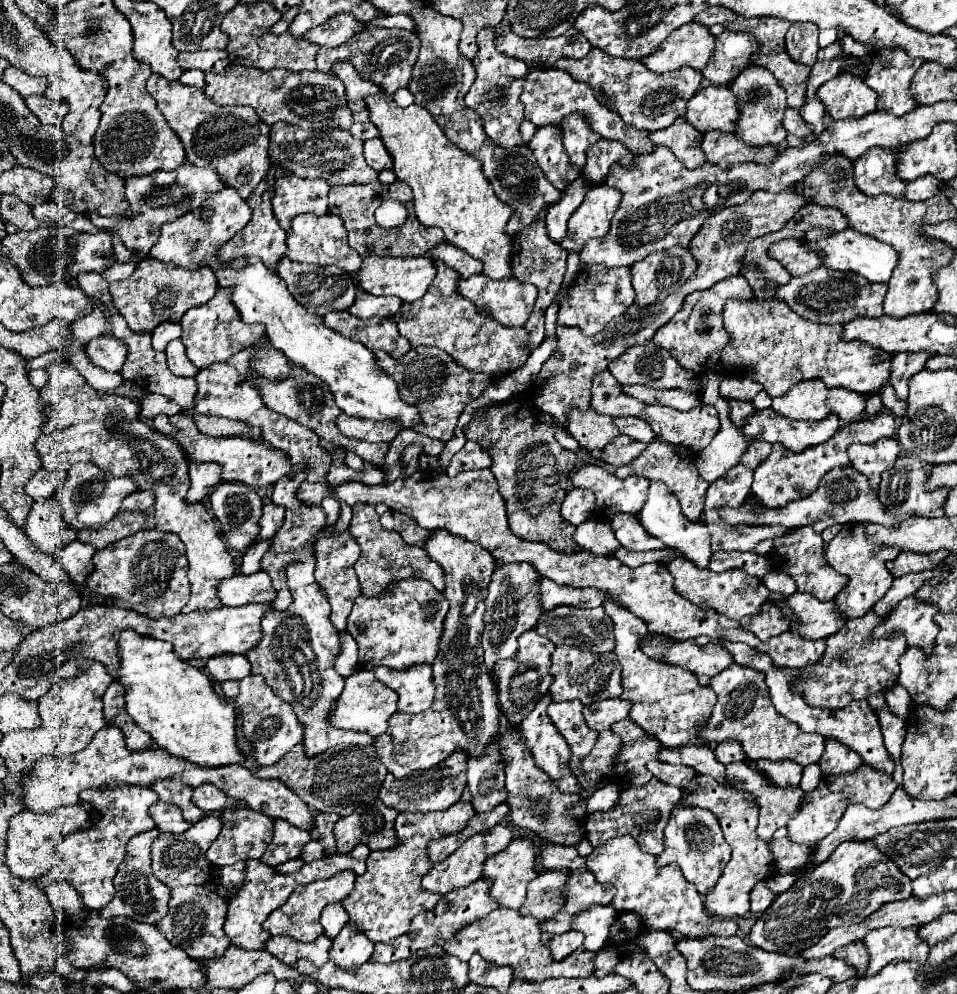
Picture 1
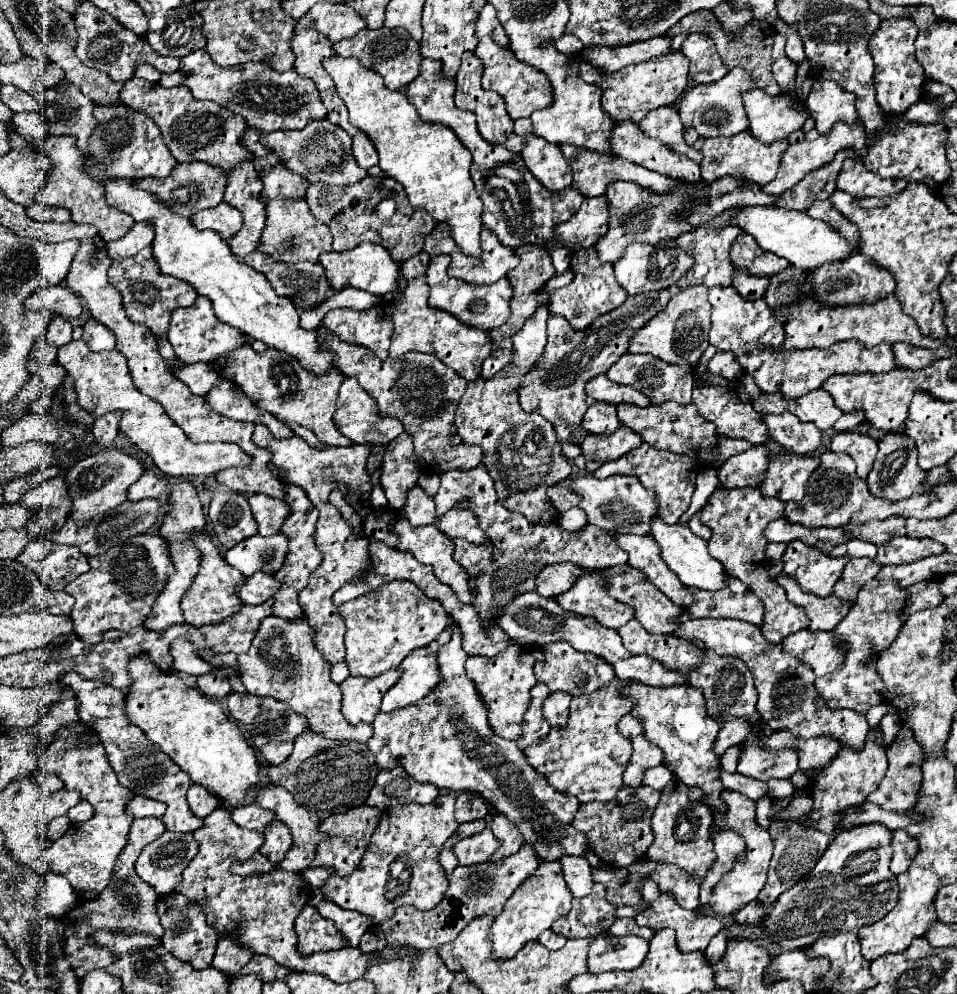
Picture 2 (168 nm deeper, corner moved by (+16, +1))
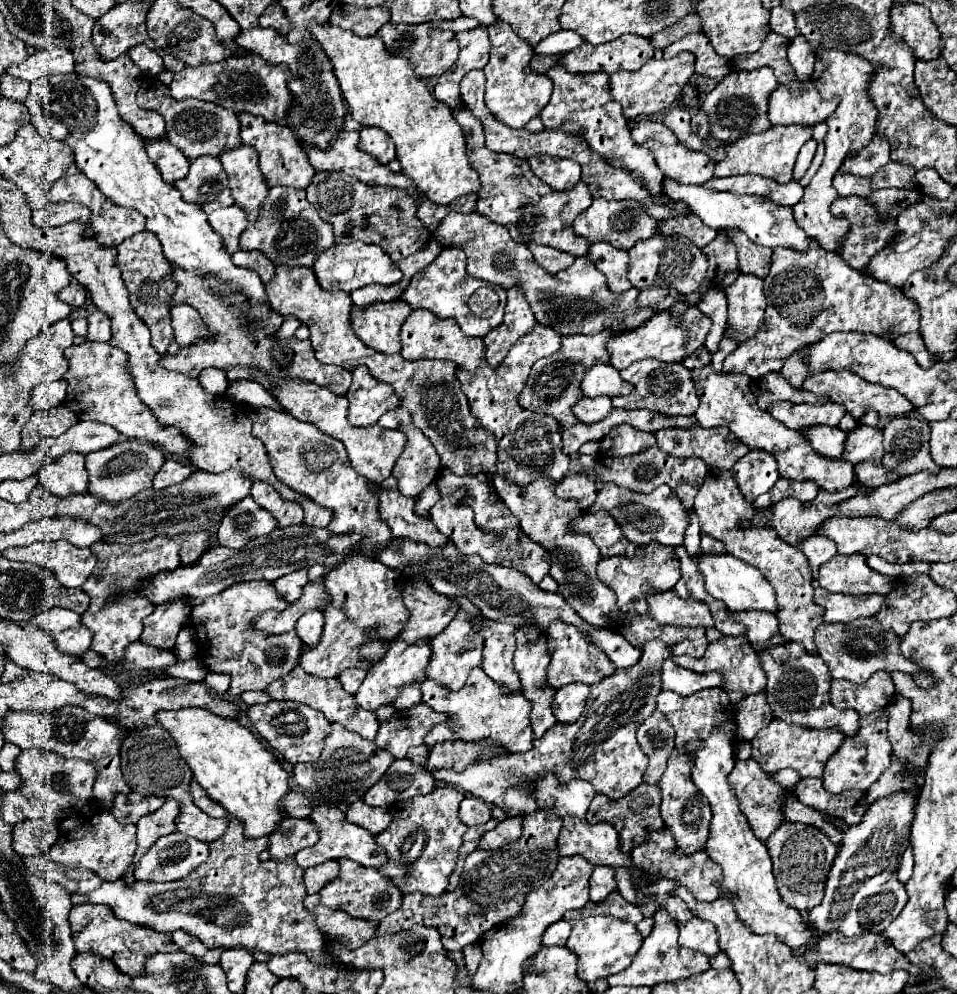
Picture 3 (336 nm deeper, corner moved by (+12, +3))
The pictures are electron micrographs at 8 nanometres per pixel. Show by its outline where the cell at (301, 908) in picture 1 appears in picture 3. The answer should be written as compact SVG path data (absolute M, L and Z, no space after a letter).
M226 815L228 829L224 835L210 843L210 857L188 879L170 883L136 883L134 887L124 887L122 881L104 881L92 871L74 871L56 865L48 853L40 857L26 857L24 865L30 873L44 877L48 881L60 883L68 889L70 901L78 903L102 903L108 905L116 917L126 919L136 925L148 925L156 931L172 933L184 929L198 937L208 949L252 949L270 955L286 955L300 951L316 965L338 965L344 967L330 951L330 943L316 929L314 917L306 913L302 901L306 897L304 889L304 869L296 865L290 857L288 861L266 861L262 863L258 855L268 847L268 837L248 839L244 837L244 825Z

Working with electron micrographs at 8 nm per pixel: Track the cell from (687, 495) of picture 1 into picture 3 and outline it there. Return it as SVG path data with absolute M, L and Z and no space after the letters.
M652 445L650 449L646 449L642 453L636 453L632 457L602 457L596 461L594 471L600 481L610 481L610 483L616 483L620 487L628 487L638 493L650 493L652 489L656 489L660 485L668 485L678 495L680 503L686 509L692 509L694 497L696 497L700 485L704 483L704 477L708 475L708 467L704 461L670 457L668 453L658 449L656 445Z

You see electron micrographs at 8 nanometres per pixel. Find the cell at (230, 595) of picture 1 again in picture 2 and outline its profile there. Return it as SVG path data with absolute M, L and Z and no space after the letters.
M254 573L238 589L240 599L250 605L260 605L260 603L268 601L276 591L280 591L280 583L276 579L272 579L272 575L268 575L268 573Z

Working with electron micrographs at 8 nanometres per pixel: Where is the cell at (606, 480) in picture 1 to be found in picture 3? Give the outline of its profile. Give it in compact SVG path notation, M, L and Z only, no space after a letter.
M604 483L602 489L598 489L596 503L588 509L588 513L606 513L616 519L616 523L622 527L624 537L634 545L648 545L652 541L662 545L682 545L684 541L684 529L688 527L688 511L680 505L680 499L668 489L668 485L660 485L652 493L636 493L624 487L618 487L614 483Z

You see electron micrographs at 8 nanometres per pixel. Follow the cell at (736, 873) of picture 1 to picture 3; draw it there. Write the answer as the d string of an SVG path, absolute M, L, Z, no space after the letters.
M754 759L736 761L736 767L730 773L730 787L736 793L736 797L740 801L740 811L746 815L754 835L762 843L766 843L768 837L774 833L774 829L784 821L784 817L780 813L780 799L782 799L784 787L774 785L774 781L760 769L760 765L756 765Z

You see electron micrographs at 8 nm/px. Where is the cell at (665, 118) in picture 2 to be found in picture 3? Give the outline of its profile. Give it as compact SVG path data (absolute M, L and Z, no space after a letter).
M684 107L668 109L664 113L664 125L674 131L680 145L686 145L688 149L694 149L694 151L702 151L702 139L690 131L690 113Z

